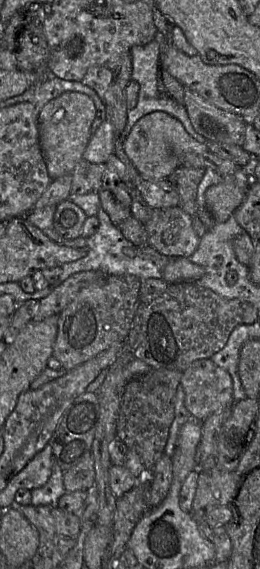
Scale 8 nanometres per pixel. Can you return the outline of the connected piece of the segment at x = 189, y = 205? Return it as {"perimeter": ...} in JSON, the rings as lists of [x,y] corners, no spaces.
{"perimeter":[[[179,167],[166,179],[179,194],[178,206],[190,216],[198,216],[207,230],[216,223],[206,207],[197,205],[197,189],[204,176],[202,168]]]}

